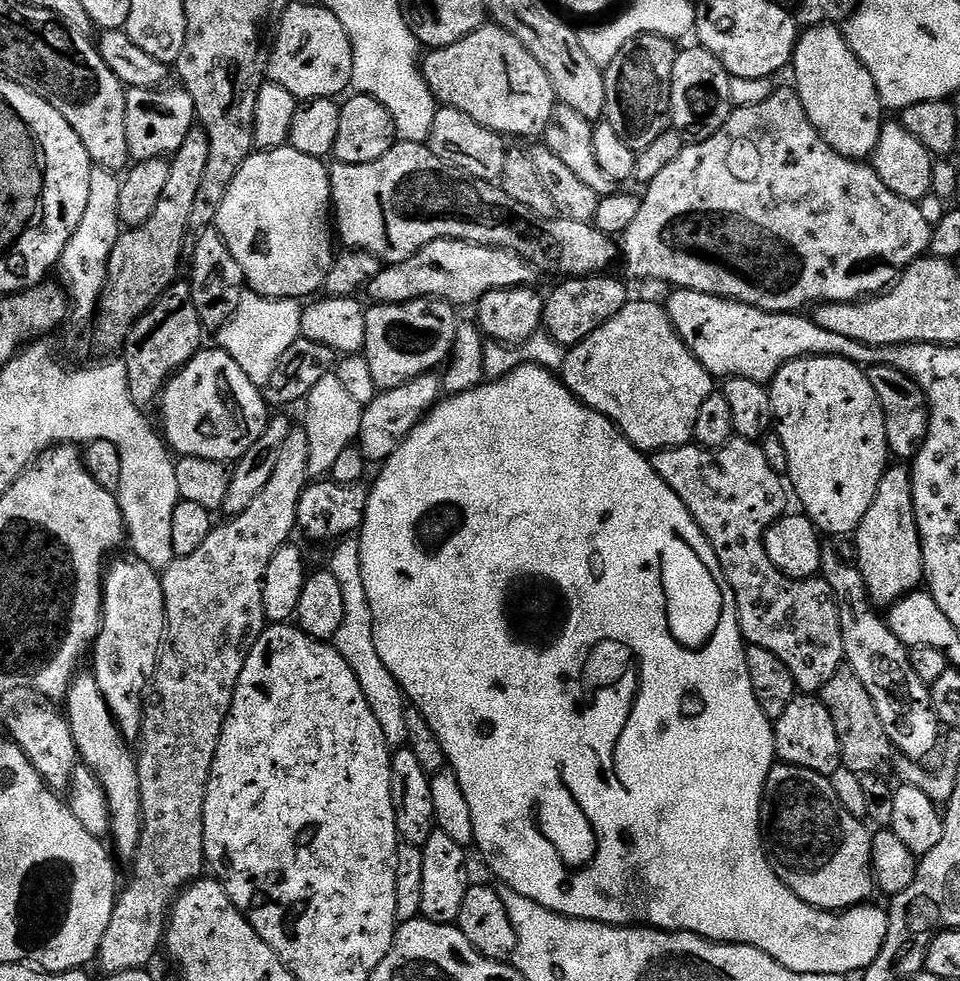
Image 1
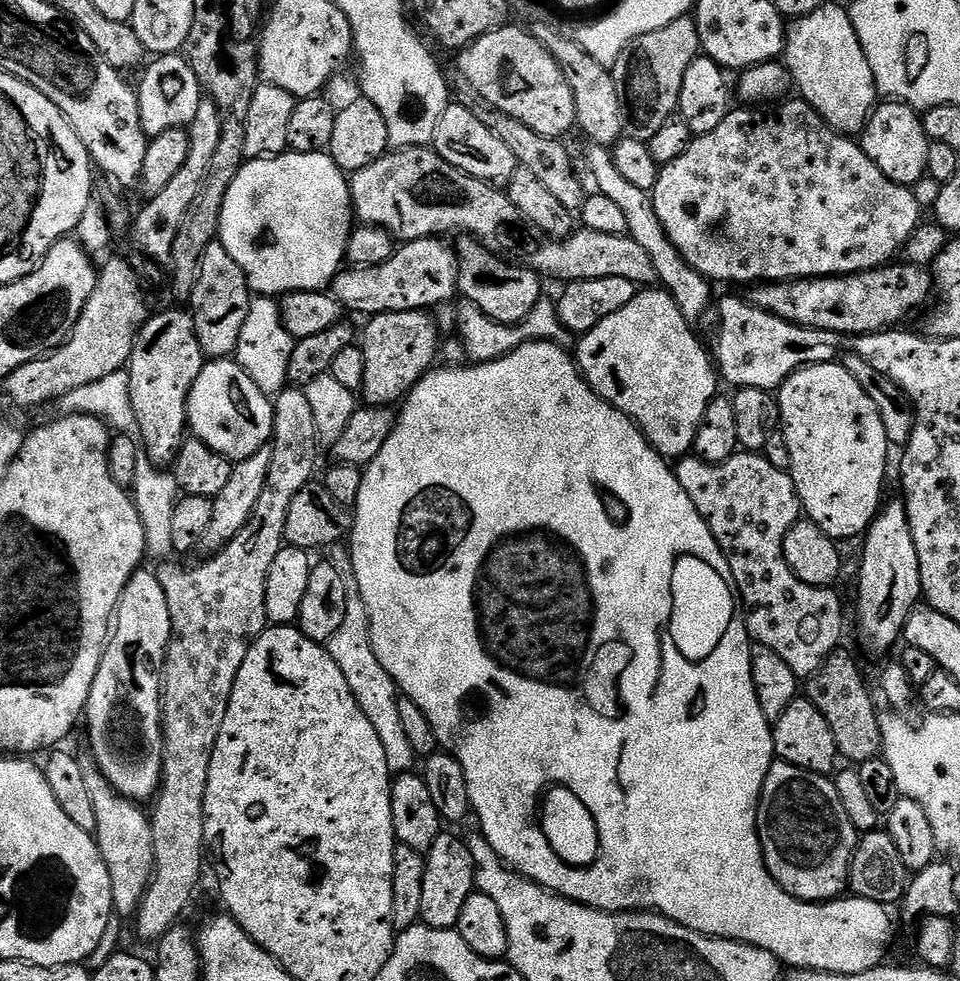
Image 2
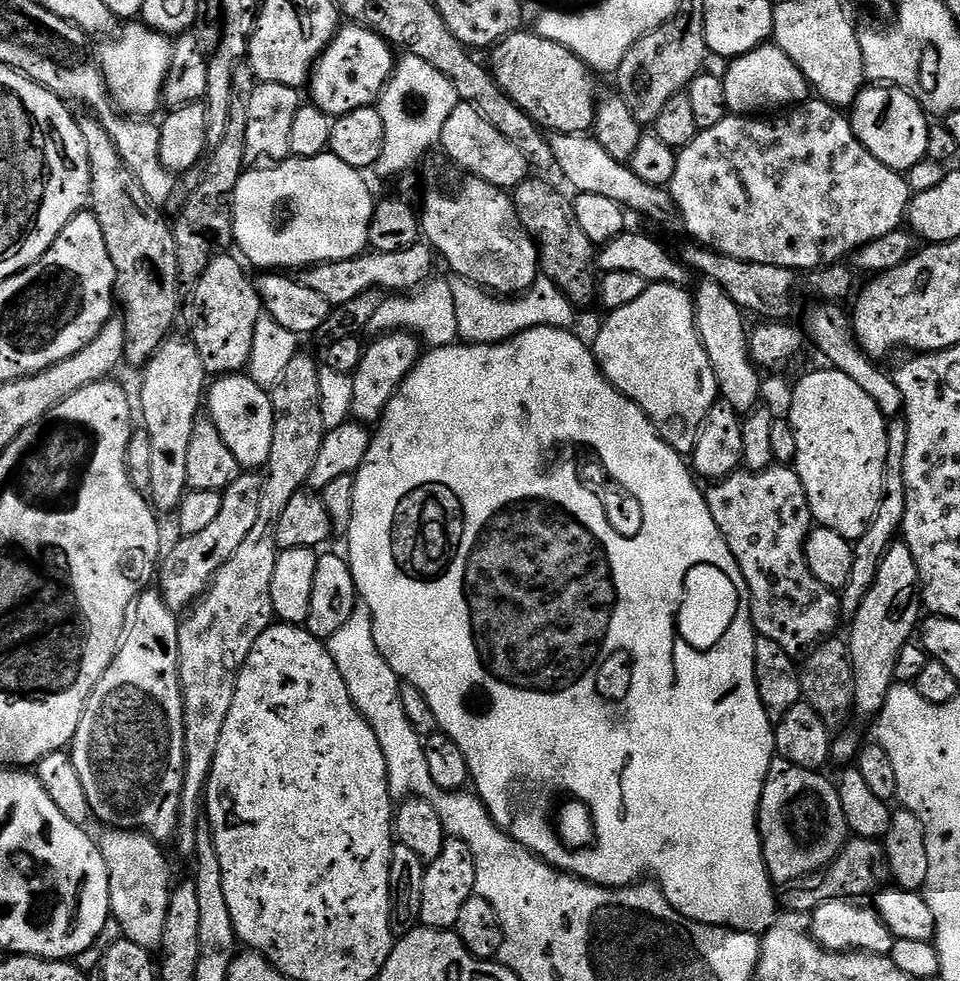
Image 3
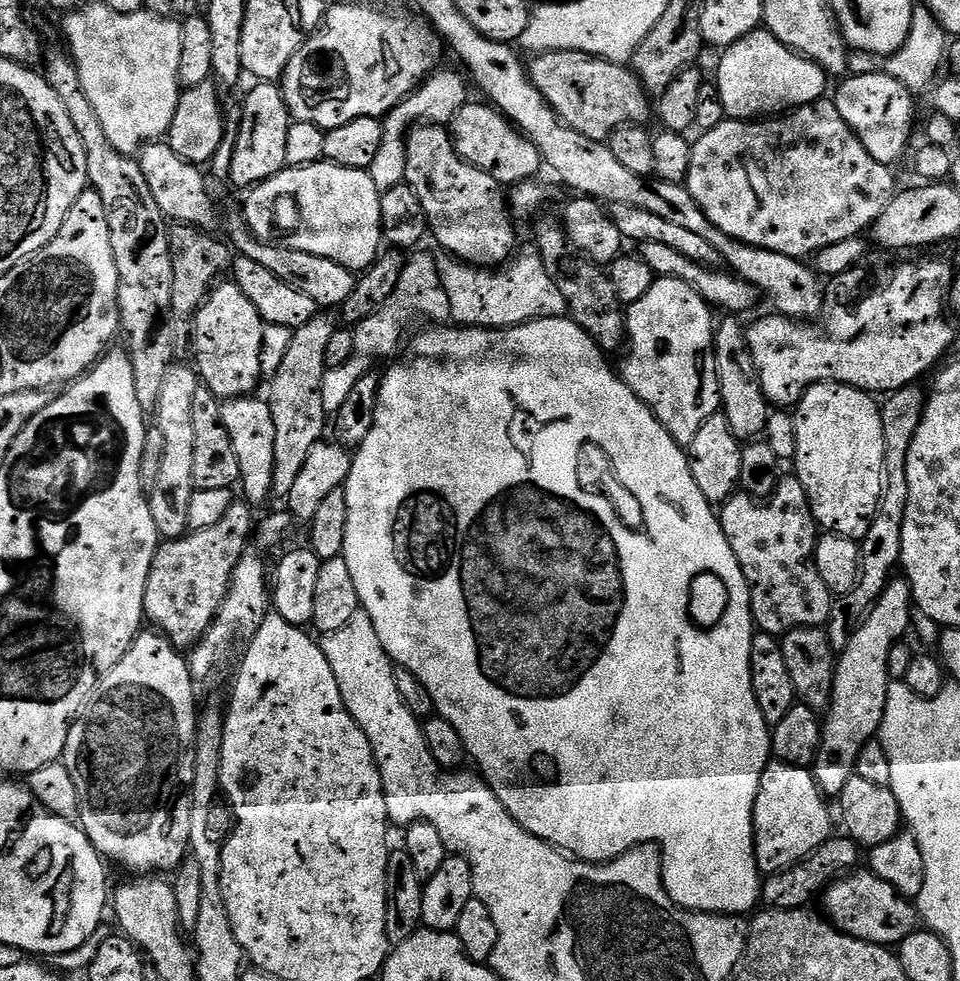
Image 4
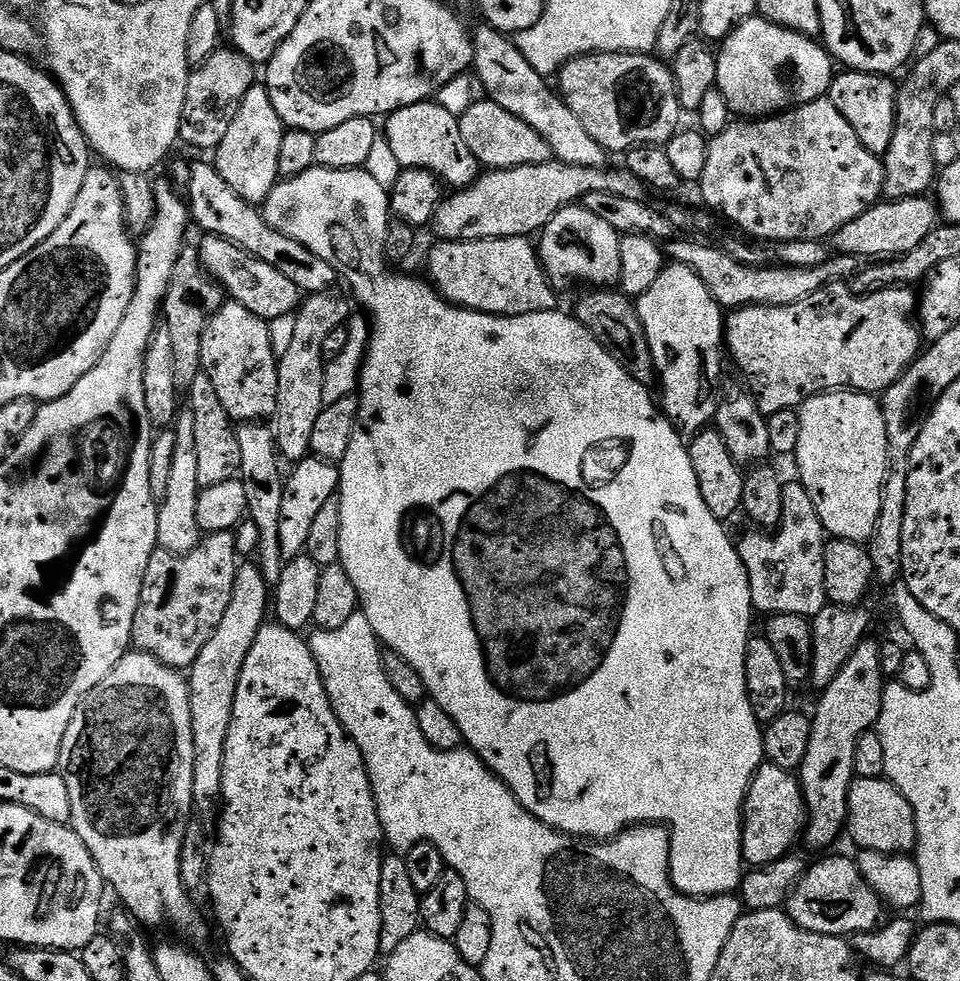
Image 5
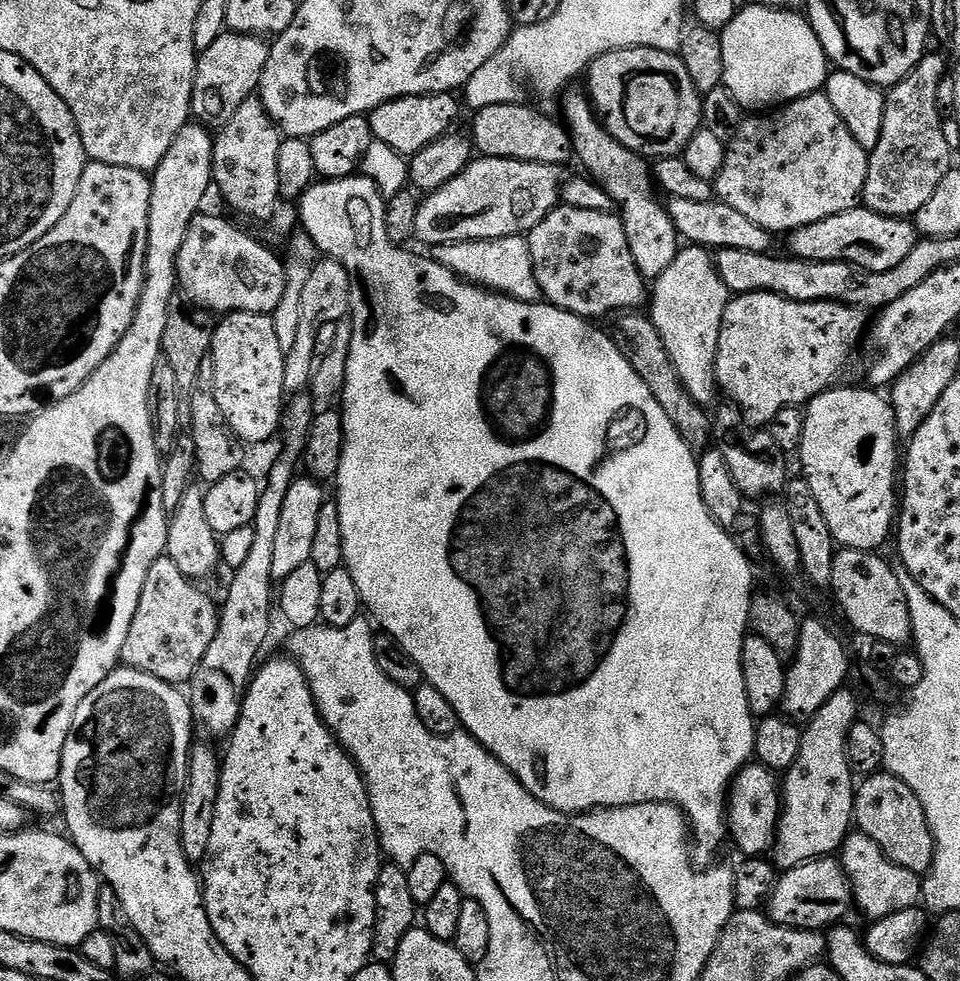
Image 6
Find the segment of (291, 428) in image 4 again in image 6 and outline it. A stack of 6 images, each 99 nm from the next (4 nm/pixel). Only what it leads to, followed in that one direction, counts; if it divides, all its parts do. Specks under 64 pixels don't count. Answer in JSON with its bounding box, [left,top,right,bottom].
[284,258,354,394]

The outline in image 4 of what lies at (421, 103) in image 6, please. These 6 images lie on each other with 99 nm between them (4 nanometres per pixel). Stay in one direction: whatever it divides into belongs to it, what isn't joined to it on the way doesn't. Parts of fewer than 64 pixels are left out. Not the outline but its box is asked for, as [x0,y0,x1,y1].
[404,122,517,268]

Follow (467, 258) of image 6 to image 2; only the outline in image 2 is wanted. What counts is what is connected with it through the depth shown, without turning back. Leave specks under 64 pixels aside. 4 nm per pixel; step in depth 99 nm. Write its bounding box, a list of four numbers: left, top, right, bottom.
[455,298,573,364]

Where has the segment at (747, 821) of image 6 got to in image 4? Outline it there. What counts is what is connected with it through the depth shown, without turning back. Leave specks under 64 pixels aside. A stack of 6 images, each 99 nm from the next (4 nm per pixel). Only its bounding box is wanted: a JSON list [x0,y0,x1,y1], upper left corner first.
[752,759,832,873]

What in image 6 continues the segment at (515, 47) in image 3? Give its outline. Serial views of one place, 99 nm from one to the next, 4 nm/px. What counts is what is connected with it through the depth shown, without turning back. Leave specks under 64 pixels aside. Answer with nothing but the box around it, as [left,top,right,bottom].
[586,48,704,158]

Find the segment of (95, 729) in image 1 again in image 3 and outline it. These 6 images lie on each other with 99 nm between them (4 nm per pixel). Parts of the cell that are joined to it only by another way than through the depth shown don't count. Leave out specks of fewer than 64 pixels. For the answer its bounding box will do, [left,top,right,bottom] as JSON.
[98,828,174,949]

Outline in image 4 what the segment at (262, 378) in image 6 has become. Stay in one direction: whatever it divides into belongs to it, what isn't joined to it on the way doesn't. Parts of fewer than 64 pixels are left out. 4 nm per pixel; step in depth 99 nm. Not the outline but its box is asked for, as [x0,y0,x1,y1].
[192,282,265,401]

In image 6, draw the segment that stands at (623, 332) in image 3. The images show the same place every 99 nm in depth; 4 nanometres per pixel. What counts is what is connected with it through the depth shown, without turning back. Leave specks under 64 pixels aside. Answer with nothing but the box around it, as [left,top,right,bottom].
[650,247,730,406]

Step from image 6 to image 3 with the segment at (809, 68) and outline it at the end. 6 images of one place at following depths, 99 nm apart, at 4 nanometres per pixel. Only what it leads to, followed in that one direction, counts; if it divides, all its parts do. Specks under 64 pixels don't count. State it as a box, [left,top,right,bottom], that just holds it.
[722,43,810,116]

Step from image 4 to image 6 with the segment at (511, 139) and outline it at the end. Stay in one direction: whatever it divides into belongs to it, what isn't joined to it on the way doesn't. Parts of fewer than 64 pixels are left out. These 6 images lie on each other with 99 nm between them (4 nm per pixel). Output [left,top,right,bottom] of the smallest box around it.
[470,102,573,166]

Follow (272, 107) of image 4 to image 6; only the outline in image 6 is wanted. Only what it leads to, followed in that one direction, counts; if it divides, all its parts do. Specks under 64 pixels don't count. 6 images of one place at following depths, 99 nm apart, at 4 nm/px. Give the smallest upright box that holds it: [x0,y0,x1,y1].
[212,98,282,220]

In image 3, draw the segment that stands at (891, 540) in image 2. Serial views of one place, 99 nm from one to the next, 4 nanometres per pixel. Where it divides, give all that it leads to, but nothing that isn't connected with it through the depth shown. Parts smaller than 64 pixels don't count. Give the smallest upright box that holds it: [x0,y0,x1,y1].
[847,542,922,717]

